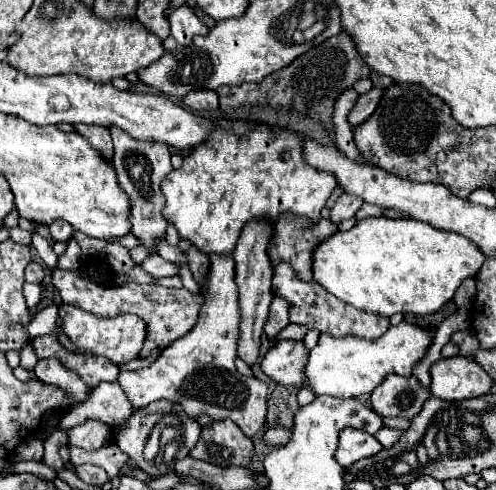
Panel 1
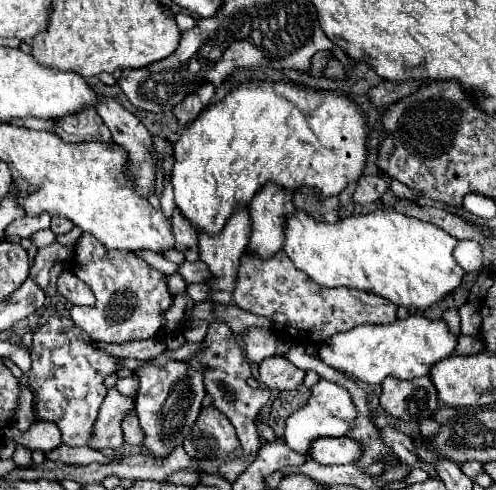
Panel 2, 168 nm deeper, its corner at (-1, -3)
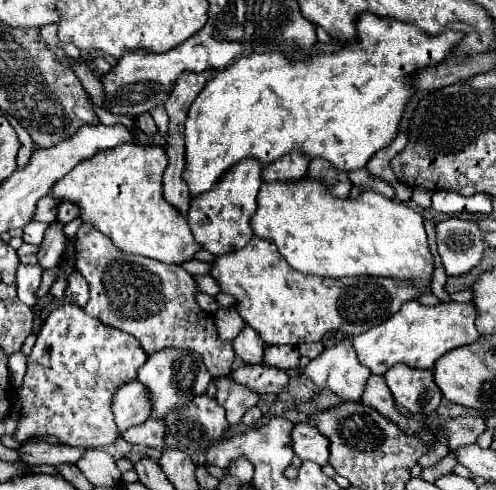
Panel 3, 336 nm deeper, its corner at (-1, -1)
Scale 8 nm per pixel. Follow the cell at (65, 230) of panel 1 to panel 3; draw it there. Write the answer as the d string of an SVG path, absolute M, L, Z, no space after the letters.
M62 202L58 206L58 222L68 224L68 222L72 222L76 218L78 218L78 208L72 202Z

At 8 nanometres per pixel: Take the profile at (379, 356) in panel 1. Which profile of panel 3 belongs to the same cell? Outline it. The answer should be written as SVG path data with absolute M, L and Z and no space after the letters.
M410 300L386 322L358 336L350 336L350 344L354 346L358 360L362 360L362 364L368 366L372 374L384 374L394 364L406 364L410 368L432 368L442 354L478 340L474 320L476 306L472 302L466 304L440 302L438 306L428 308L418 304L416 300Z

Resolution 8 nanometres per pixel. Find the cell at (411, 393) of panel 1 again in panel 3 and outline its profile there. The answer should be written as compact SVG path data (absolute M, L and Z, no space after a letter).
M404 364L392 366L384 374L394 402L410 414L432 414L442 400L442 392L434 382L432 370L408 368Z

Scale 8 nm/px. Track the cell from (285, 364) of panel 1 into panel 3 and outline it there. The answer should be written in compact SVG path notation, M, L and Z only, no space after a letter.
M246 364L244 368L236 370L234 372L234 378L252 388L254 392L272 392L272 394L278 394L282 392L288 382L290 382L290 376L286 370L280 370L280 368L270 368L270 366L254 366L254 364Z

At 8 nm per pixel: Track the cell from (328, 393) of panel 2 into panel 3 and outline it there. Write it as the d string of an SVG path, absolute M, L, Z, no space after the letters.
M340 340L332 348L326 348L316 360L310 360L310 364L304 368L304 372L314 384L318 384L320 388L326 388L332 394L336 394L340 398L340 404L360 400L365 389L366 380L370 376L370 370L358 362L354 348L344 340Z

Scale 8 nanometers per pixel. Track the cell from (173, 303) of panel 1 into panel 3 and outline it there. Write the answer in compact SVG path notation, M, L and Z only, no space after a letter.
M72 272L68 276L66 296L70 300L74 300L78 306L86 306L86 302L88 302L88 282L82 278L80 272Z

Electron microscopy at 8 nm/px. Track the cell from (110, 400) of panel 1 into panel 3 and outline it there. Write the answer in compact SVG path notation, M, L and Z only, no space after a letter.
M150 418L136 428L128 428L122 434L122 438L130 444L144 444L144 446L152 446L152 448L162 448L164 446L164 432L166 432L166 426L162 422Z

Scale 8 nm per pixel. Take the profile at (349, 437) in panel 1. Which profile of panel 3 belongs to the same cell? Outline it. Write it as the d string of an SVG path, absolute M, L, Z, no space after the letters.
M308 422L296 424L292 430L292 440L294 440L294 454L300 460L310 460L320 466L328 464L330 440L324 434L320 434L312 424Z

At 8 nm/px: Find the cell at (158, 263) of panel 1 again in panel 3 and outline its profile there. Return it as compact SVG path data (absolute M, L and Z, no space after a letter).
M252 238L242 250L212 260L210 276L218 282L220 292L236 298L238 314L248 326L260 332L266 344L298 346L302 342L320 342L332 330L362 334L420 294L410 284L392 278L358 276L332 280L302 274L290 268L282 254L278 254L278 248L264 238Z

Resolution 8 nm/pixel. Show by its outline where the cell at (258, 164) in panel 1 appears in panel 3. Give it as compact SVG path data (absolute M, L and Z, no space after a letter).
M368 12L360 16L356 26L360 42L348 44L340 52L306 60L288 60L280 52L250 54L220 70L206 84L192 102L184 122L186 170L182 172L182 178L186 178L192 198L214 188L222 176L242 160L254 158L262 166L268 166L294 150L302 152L306 158L324 158L338 172L362 170L366 162L396 136L404 106L414 92L408 84L408 76L418 68L434 66L444 60L452 46L462 38L460 32L450 30L440 36L428 36L420 32L418 26L378 18Z

